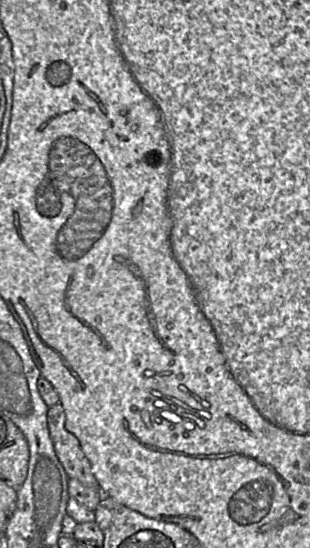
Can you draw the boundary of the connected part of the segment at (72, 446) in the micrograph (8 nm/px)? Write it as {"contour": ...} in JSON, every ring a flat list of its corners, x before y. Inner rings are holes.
{"contour":[[61,403,49,407,47,422,55,453,69,478,77,479,87,487,99,489,79,440,65,427,66,416]]}

